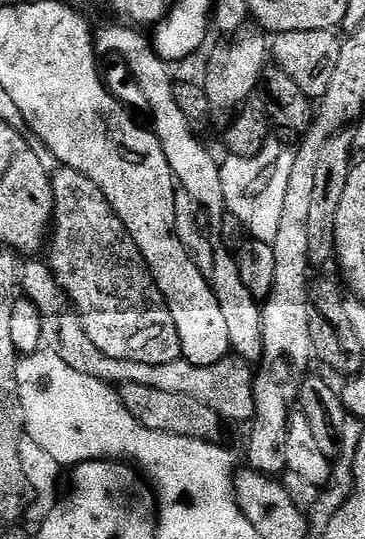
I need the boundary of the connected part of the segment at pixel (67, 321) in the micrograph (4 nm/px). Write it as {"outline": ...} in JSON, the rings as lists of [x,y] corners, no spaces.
{"outline":[[[29,260],[20,267],[20,289],[24,297],[37,306],[43,315],[42,336],[46,347],[63,364],[71,364],[75,372],[83,372],[83,376],[91,376],[100,382],[110,384],[143,384],[147,388],[160,388],[163,392],[175,392],[179,396],[191,396],[202,404],[207,404],[226,423],[248,423],[256,412],[256,402],[253,399],[253,380],[255,370],[250,363],[240,356],[226,356],[215,364],[200,366],[191,364],[180,357],[171,363],[143,364],[133,360],[112,359],[104,355],[95,346],[94,341],[87,336],[81,326],[81,320],[71,309],[67,295],[57,282],[48,265],[41,260]]]}

